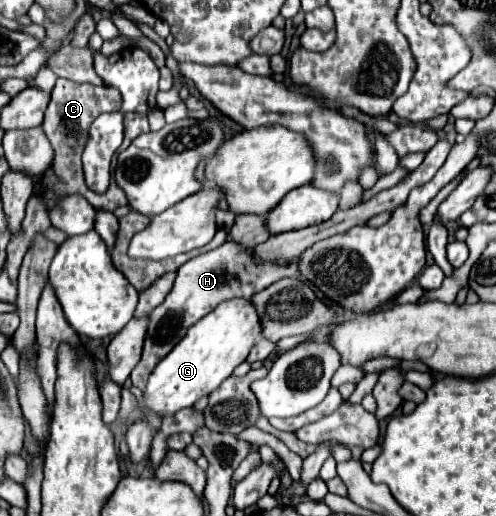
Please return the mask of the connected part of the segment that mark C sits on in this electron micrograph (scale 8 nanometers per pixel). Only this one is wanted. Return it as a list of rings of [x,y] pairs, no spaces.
[[[58,78],[56,86],[52,90],[52,100],[48,104],[48,114],[44,114],[44,134],[52,144],[54,150],[54,160],[50,168],[40,176],[40,198],[44,206],[50,210],[54,208],[62,198],[80,192],[94,208],[114,212],[120,206],[128,206],[128,198],[124,190],[116,184],[110,186],[106,194],[92,194],[84,186],[84,176],[82,176],[82,152],[88,142],[88,130],[90,124],[104,112],[116,112],[120,110],[120,92],[110,86],[92,86],[92,84],[76,84],[72,80]]]

